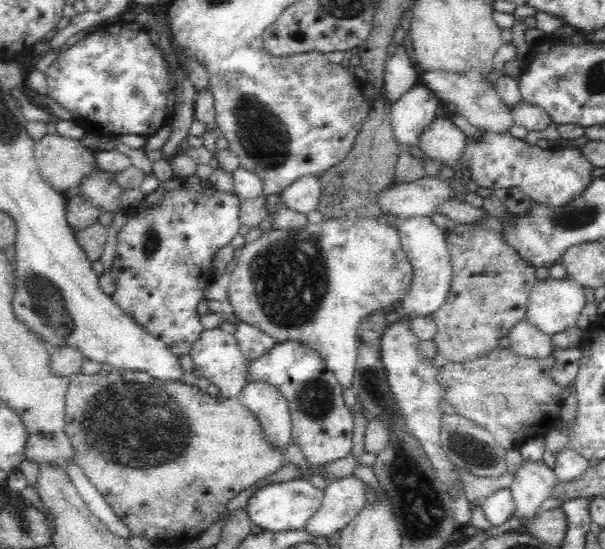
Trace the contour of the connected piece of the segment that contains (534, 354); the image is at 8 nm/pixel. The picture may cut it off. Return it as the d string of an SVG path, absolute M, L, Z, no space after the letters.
M526 319L510 328L507 336L511 349L528 358L546 358L552 350L551 335L544 334Z

